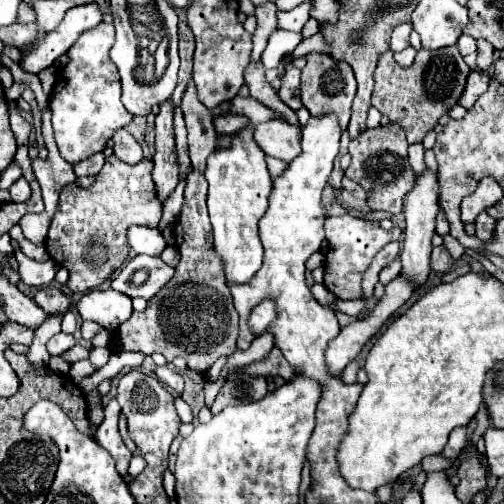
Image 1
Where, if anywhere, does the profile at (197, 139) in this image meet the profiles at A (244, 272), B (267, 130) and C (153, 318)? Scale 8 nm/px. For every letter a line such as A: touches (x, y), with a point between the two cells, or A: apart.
A: touches (207, 160)
B: apart
C: touches (197, 172)

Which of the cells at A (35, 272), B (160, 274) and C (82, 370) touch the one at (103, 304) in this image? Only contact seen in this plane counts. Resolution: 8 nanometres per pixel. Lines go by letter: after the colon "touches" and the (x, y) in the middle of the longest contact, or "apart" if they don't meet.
A: apart
B: touches (121, 293)
C: apart

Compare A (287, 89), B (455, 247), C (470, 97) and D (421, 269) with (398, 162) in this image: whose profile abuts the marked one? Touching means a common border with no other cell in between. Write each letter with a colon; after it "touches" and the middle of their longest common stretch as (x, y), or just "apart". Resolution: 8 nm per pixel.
A: apart
B: apart
C: apart
D: touches (407, 194)

